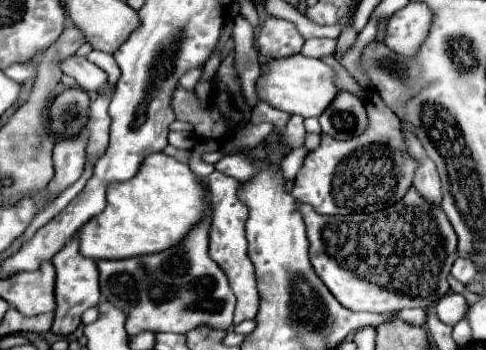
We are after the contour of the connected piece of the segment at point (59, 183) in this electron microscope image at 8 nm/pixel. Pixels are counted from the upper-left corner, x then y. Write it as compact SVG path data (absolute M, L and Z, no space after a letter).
M76 135L76 137L66 137L60 139L54 147L54 169L56 175L48 183L50 193L60 193L72 183L76 183L84 171L84 161L86 161L86 135Z

